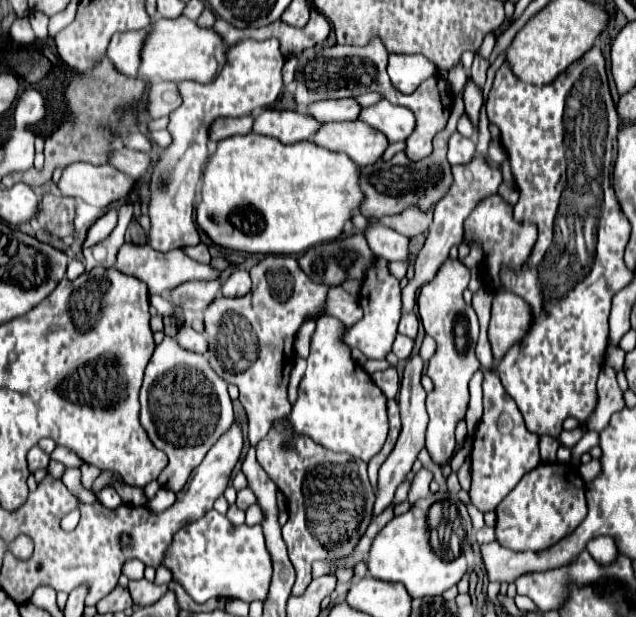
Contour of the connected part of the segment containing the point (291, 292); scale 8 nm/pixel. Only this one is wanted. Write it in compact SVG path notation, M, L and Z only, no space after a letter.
M268 255L250 269L252 291L242 299L216 299L204 315L210 361L218 375L238 385L240 403L248 413L248 439L256 445L272 421L290 413L288 383L294 367L294 339L308 315L318 315L328 293L326 285L312 283L294 257Z

